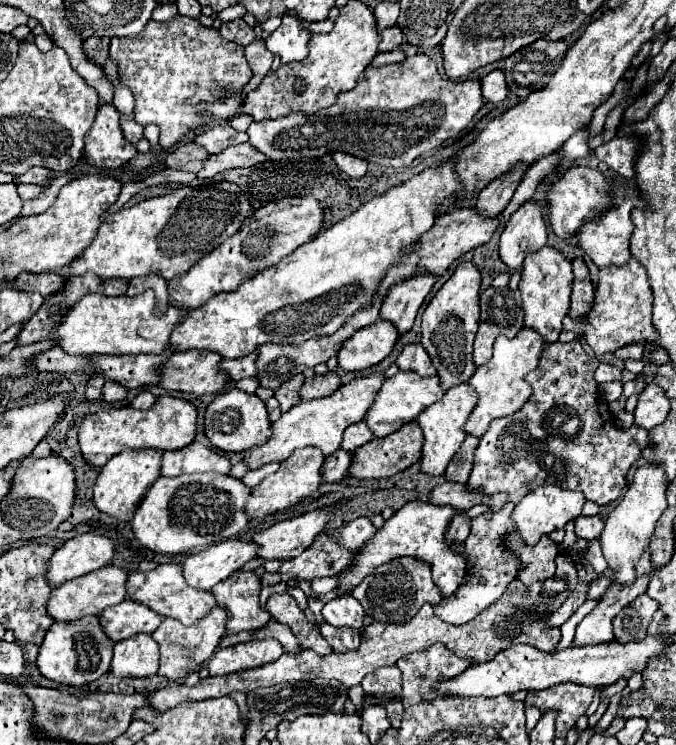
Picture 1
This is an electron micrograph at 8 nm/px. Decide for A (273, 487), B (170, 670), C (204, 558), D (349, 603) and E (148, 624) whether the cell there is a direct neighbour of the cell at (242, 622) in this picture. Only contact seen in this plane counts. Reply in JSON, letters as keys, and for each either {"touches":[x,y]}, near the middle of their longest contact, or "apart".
{"A":"apart","B":{"touches":[226,617]},"C":{"touches":[224,579]},"D":"apart","E":"apart"}

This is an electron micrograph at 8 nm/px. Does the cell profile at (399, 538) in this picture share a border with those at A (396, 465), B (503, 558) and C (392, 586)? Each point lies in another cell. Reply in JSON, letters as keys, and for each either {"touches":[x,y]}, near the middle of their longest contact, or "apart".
{"A":"apart","B":{"touches":[454,591]},"C":{"touches":[408,556]}}

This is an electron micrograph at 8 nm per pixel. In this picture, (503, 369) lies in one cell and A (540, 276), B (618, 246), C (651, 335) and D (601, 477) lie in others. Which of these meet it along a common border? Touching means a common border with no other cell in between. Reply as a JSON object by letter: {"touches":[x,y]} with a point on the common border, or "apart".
{"A":{"touches":[538,332]},"B":"apart","C":"apart","D":{"touches":[527,398]}}

